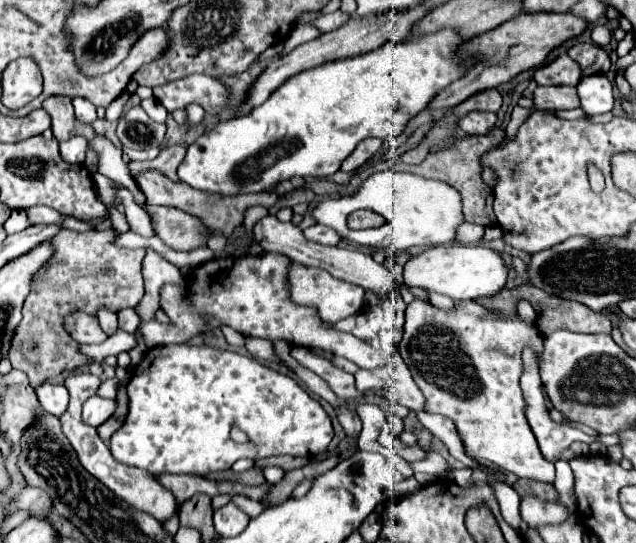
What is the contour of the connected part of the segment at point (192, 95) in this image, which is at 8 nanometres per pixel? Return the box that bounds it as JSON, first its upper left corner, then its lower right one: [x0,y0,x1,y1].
[153,75,229,117]

